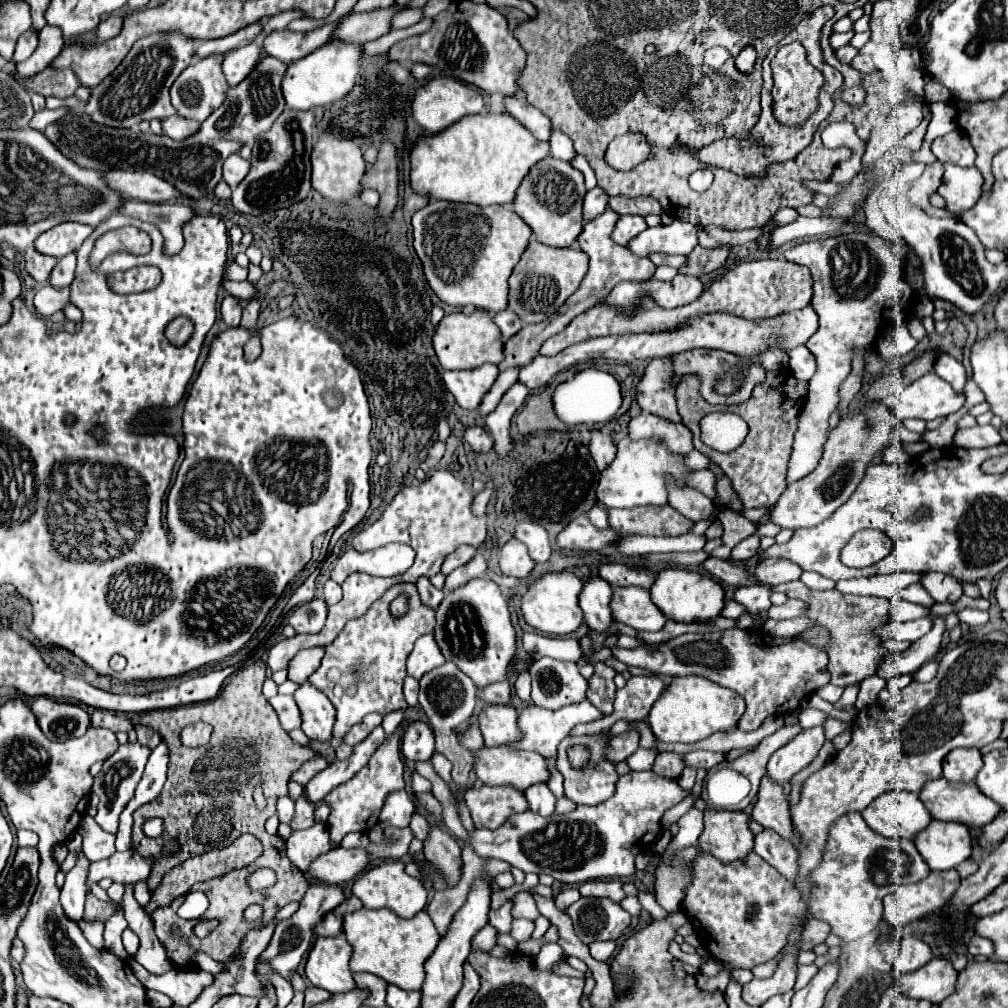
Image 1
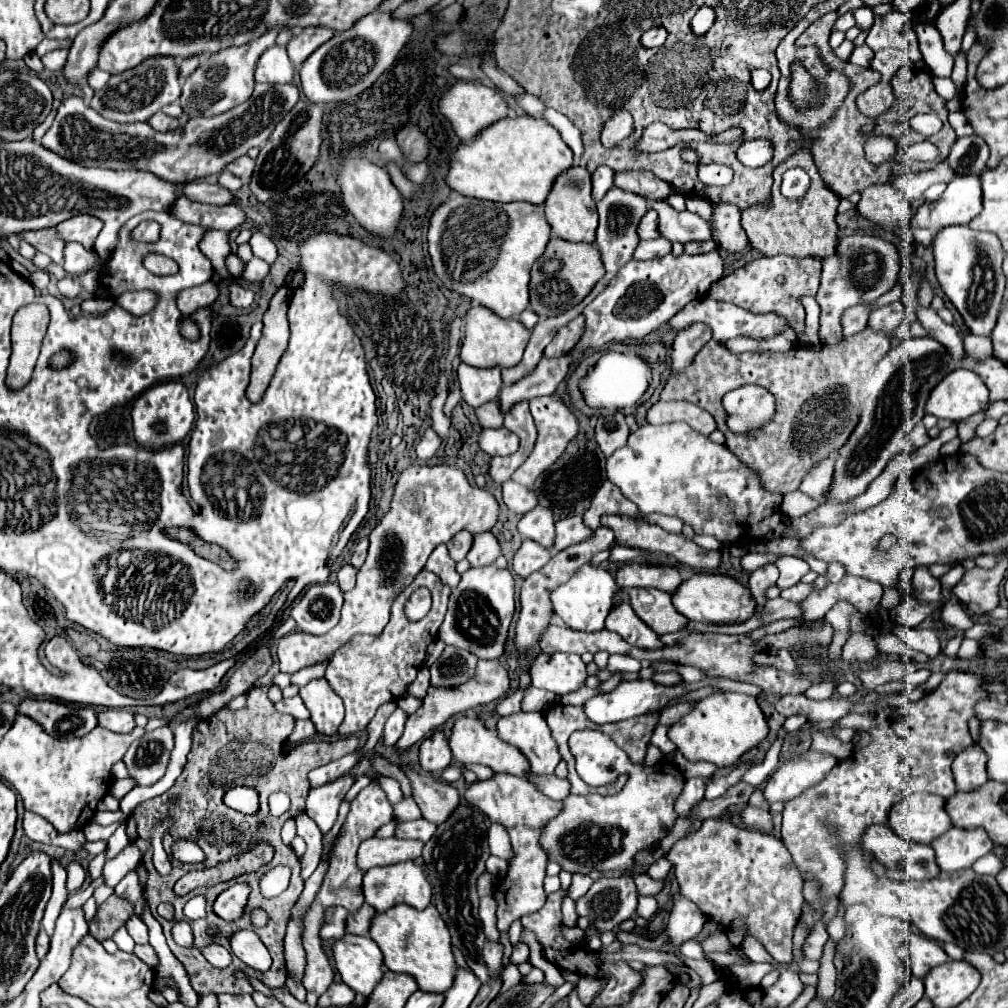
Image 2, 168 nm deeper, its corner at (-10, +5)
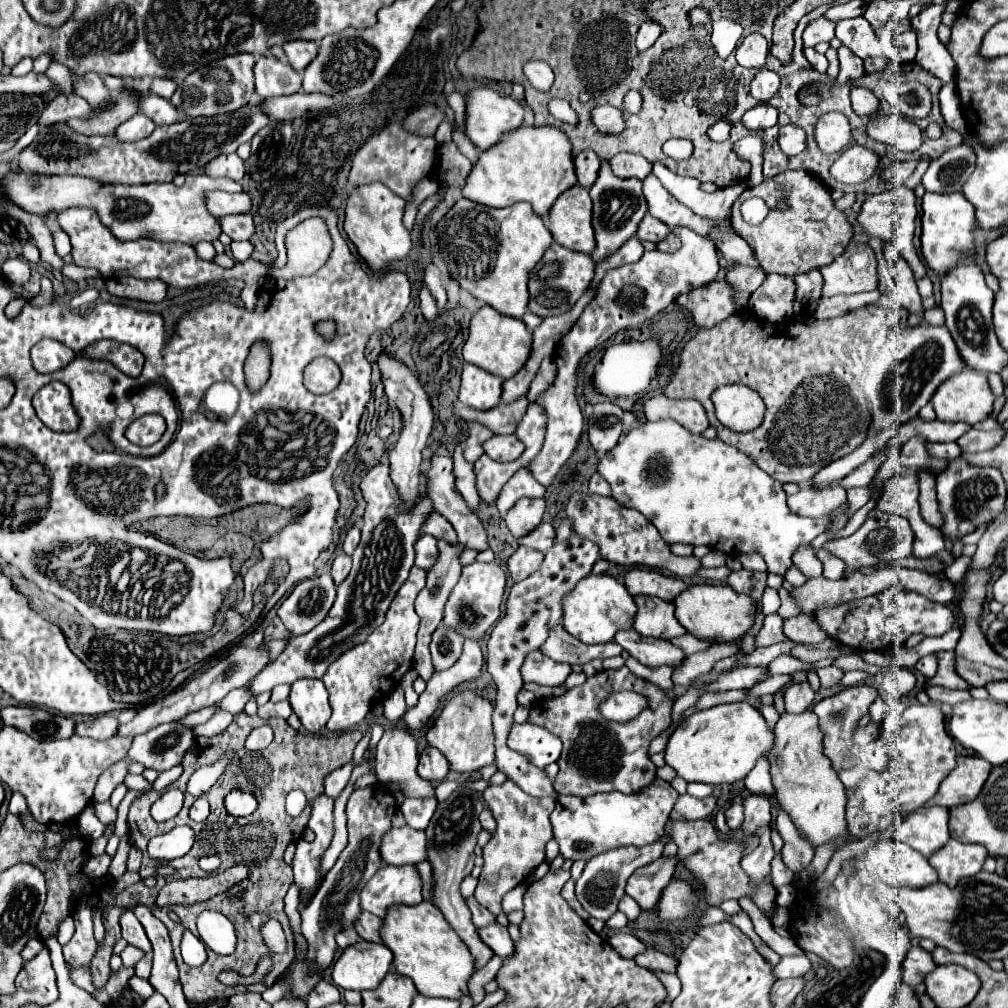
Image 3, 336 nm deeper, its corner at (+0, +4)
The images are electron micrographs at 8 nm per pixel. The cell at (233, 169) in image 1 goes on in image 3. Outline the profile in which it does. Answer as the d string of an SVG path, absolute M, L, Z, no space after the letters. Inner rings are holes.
M236 153L218 155L216 159L212 159L212 163L208 163L208 167L204 167L204 173L210 177L228 177L234 181L242 181L242 177L246 175L246 165Z

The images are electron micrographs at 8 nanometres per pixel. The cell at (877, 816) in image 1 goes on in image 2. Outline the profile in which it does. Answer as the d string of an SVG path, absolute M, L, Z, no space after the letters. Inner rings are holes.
M912 794L890 810L890 828L904 840L930 844L952 828L944 810L946 800L936 794Z

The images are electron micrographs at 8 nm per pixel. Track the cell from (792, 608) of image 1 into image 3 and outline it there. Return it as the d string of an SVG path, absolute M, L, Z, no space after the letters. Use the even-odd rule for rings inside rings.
M872 509L868 513L868 519L864 521L864 525L854 535L828 541L828 543L824 543L824 549L828 549L832 555L840 557L846 563L844 577L850 577L856 571L860 571L860 567L872 567L872 565L878 565L880 561L896 561L896 559L910 557L912 541L914 541L914 535L912 535L908 519Z

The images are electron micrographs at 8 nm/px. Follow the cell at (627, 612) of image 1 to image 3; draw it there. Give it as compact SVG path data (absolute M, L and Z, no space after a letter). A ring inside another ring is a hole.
M636 595L634 603L638 607L634 617L634 629L640 635L656 639L672 639L686 633L686 629L674 617L672 603L646 595Z

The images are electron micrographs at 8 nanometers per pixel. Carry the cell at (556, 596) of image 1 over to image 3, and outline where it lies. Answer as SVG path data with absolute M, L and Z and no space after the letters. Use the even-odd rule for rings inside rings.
M590 573L572 591L568 591L568 595L562 597L562 611L562 625L570 635L584 643L606 643L614 639L618 629L632 629L636 605L620 581L606 573Z

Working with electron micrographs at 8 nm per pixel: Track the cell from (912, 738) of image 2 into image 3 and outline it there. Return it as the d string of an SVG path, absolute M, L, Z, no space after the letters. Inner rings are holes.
M932 701L926 705L910 705L902 713L898 743L890 753L888 769L878 773L870 771L856 789L846 789L846 823L854 839L864 839L868 833L886 831L900 813L910 813L926 805L938 791L942 779L956 765L956 747L946 733L942 703Z

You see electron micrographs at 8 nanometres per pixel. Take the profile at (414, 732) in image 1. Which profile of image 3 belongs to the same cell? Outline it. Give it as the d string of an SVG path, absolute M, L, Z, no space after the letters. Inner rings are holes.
M426 747L422 753L420 753L420 763L418 763L418 775L422 779L428 779L428 781L442 781L446 775L448 775L450 767L448 767L448 761L444 759L444 755L434 749L434 747Z

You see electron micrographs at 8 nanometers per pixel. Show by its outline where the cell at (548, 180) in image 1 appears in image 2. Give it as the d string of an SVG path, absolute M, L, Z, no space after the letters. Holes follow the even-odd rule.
M572 166L564 174L560 174L552 186L550 196L546 198L544 212L546 218L552 226L552 232L568 242L588 242L594 244L596 240L596 226L598 226L598 212L596 212L596 202L590 196L592 190L592 180L590 172L582 166Z

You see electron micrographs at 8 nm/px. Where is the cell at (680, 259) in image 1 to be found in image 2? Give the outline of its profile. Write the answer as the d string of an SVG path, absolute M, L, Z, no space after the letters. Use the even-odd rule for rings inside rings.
M658 238L658 240L640 240L640 244L634 250L634 258L636 260L652 260L652 258L662 258L664 254L668 254L670 242L666 238Z

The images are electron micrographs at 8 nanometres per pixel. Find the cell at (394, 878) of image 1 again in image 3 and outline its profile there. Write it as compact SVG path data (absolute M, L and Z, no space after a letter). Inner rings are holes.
M414 865L380 867L360 891L362 911L384 917L390 905L416 905L422 901L422 881Z

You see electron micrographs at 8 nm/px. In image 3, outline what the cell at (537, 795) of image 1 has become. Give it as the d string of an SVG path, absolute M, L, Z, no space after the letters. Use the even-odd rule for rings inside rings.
M514 723L508 735L508 747L524 755L532 765L544 769L548 763L558 761L562 741L548 729L534 723Z

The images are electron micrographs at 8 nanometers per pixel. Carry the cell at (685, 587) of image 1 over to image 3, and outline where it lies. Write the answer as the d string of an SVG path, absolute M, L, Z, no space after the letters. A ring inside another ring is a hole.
M708 583L690 585L674 599L674 607L676 607L676 619L680 621L682 627L686 627L688 633L700 639L710 639L720 643L740 639L752 627L756 615L756 603L752 603L748 595L736 593L730 585L708 585Z

